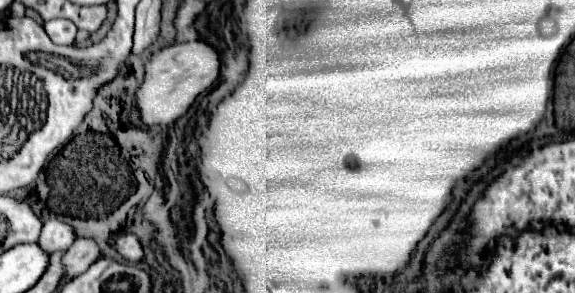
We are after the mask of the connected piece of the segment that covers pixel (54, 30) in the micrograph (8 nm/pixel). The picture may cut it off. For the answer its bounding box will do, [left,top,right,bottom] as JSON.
[44,20,76,44]

